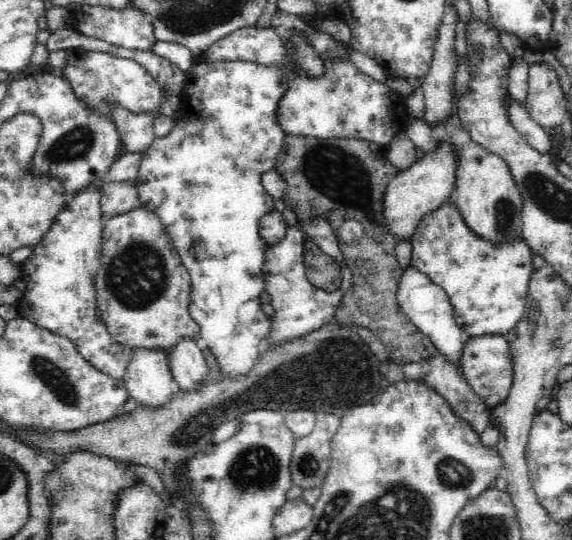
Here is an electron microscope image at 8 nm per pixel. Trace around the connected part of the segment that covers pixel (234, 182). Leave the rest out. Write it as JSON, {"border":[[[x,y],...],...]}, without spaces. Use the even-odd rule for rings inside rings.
{"border":[[[307,28],[305,32],[295,29],[279,30],[281,43],[284,45],[284,60],[276,62],[275,65],[262,65],[256,61],[205,61],[201,57],[201,62],[194,62],[192,67],[186,72],[186,84],[179,94],[181,97],[180,111],[175,116],[175,122],[172,125],[171,132],[168,132],[161,138],[155,137],[153,142],[143,152],[141,164],[137,176],[134,178],[137,185],[137,198],[141,207],[155,212],[161,219],[165,232],[170,236],[170,240],[177,251],[177,255],[182,260],[183,265],[187,267],[191,275],[191,296],[189,313],[191,319],[200,327],[200,340],[206,345],[213,355],[218,358],[224,374],[247,374],[256,358],[261,353],[263,340],[266,339],[273,330],[273,321],[270,316],[266,316],[261,309],[261,300],[259,296],[264,291],[263,269],[262,266],[266,259],[268,249],[266,240],[259,235],[259,224],[262,216],[275,210],[273,207],[273,197],[267,194],[266,188],[262,183],[262,176],[276,168],[276,160],[280,149],[284,146],[285,133],[283,133],[282,123],[278,120],[279,100],[289,90],[289,84],[293,82],[293,76],[297,74],[299,64],[297,55],[297,40],[303,38],[304,42],[312,48],[322,59],[331,60],[347,60],[349,52],[343,47],[331,34],[323,31],[317,31],[314,28]],[[237,156],[247,156],[249,158],[249,168],[247,170],[237,170],[235,168],[235,158]]]}

